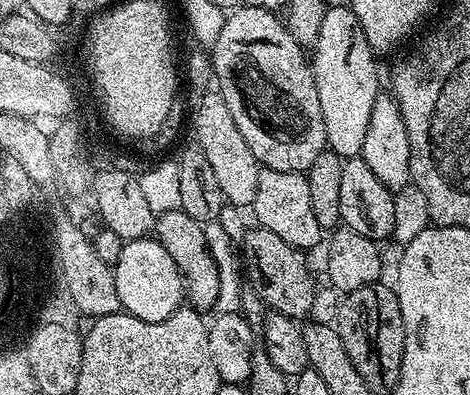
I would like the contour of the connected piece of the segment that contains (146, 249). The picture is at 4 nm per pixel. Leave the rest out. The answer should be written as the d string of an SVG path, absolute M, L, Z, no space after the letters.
M151 236L139 237L137 241L126 241L122 247L122 255L118 255L114 266L114 283L118 291L121 310L138 319L146 319L146 323L158 323L166 319L176 309L181 308L185 300L184 278L181 277L174 259L170 259L170 251L162 247L160 242Z

